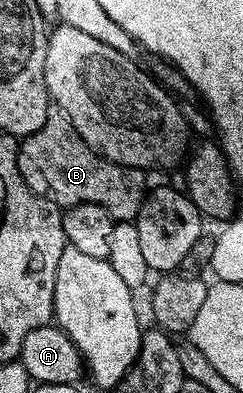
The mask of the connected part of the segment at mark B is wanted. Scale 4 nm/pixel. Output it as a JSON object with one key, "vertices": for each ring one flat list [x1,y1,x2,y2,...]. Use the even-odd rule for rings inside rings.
{"vertices":[[48,106,46,124,42,124,38,132,23,139,22,148,41,166,48,194,57,206,67,208,83,202,98,204,106,208,106,212,116,222,133,221,140,213,146,197,145,171,139,167,122,166,119,162,111,162,109,158,101,158,84,143,82,136,78,136,72,122,65,117,59,106]]}

